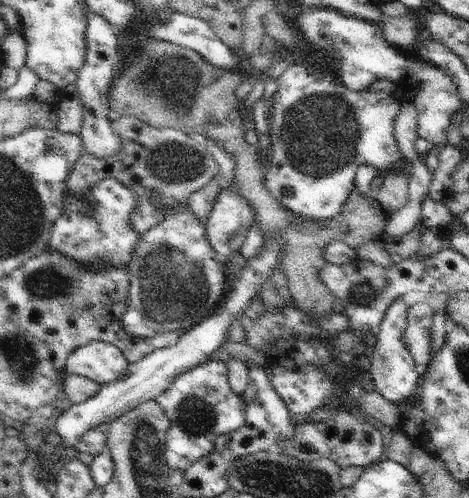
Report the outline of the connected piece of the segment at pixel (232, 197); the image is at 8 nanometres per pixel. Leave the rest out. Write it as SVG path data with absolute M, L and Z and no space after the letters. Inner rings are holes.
M222 190L206 223L207 238L220 258L240 251L253 216L253 208L236 190Z

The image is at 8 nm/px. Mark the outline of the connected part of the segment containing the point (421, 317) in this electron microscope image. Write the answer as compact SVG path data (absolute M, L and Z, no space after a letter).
M427 305L410 307L407 311L407 328L403 342L416 364L427 368L432 360L429 336L433 326L433 313Z

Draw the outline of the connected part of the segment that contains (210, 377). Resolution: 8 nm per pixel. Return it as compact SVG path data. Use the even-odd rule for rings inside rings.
M212 362L197 365L194 369L181 373L168 386L168 389L155 399L155 402L164 410L170 425L165 437L165 466L172 474L176 470L188 471L192 464L195 464L200 458L213 452L214 442L223 435L241 428L246 421L247 405L239 395L236 395L229 384L229 371L224 362Z

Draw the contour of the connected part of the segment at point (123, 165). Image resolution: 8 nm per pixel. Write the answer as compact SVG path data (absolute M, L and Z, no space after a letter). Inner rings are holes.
M130 116L118 118L112 122L113 130L120 136L121 152L115 156L98 159L93 158L86 150L79 162L75 165L75 169L68 176L67 190L72 197L78 196L84 199L93 188L101 181L107 179L118 180L118 183L124 184L129 190L132 190L137 195L137 206L131 213L131 228L135 230L138 235L145 234L146 231L151 230L152 227L160 223L166 215L175 215L176 210L173 206L176 203L184 203L188 205L190 196L203 188L210 180L213 180L219 174L219 168L209 150L202 142L198 142L197 138L186 134L186 132L179 129L164 128L158 129L139 119ZM158 190L167 204L167 210L162 211L158 209L151 202L151 194L158 193Z

